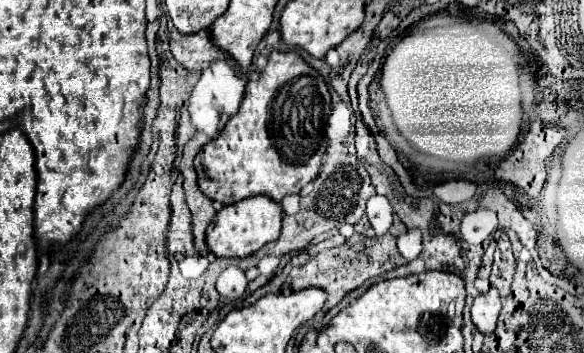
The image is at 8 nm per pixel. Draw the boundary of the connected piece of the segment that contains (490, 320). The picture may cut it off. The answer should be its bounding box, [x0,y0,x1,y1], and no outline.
[472,287,502,335]

